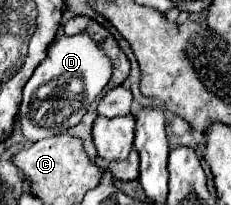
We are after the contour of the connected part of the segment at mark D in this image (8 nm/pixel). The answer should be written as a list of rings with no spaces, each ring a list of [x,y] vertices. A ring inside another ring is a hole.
[[[84,33],[74,37],[60,37],[48,47],[48,57],[36,67],[34,75],[24,85],[24,99],[20,103],[18,121],[26,141],[36,143],[46,137],[66,133],[78,125],[90,103],[100,95],[112,75],[110,59]],[[46,97],[46,99],[42,99]]]

